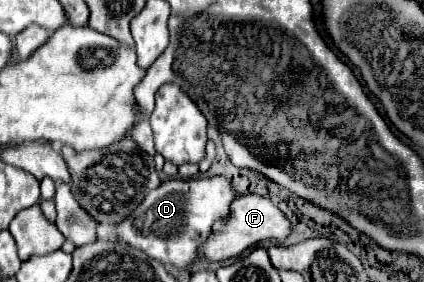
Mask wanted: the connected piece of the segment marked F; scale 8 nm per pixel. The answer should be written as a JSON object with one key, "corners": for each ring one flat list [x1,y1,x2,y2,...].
{"corners":[[257,194,237,196,237,200,233,200,229,220,219,222,217,226,213,226,213,236,209,238,209,244,205,244,205,248,201,248,201,256,207,256,207,260,223,262,223,260,241,256,243,250,257,244,259,240,283,242,289,234,291,234,289,218,269,198,257,196]]}

